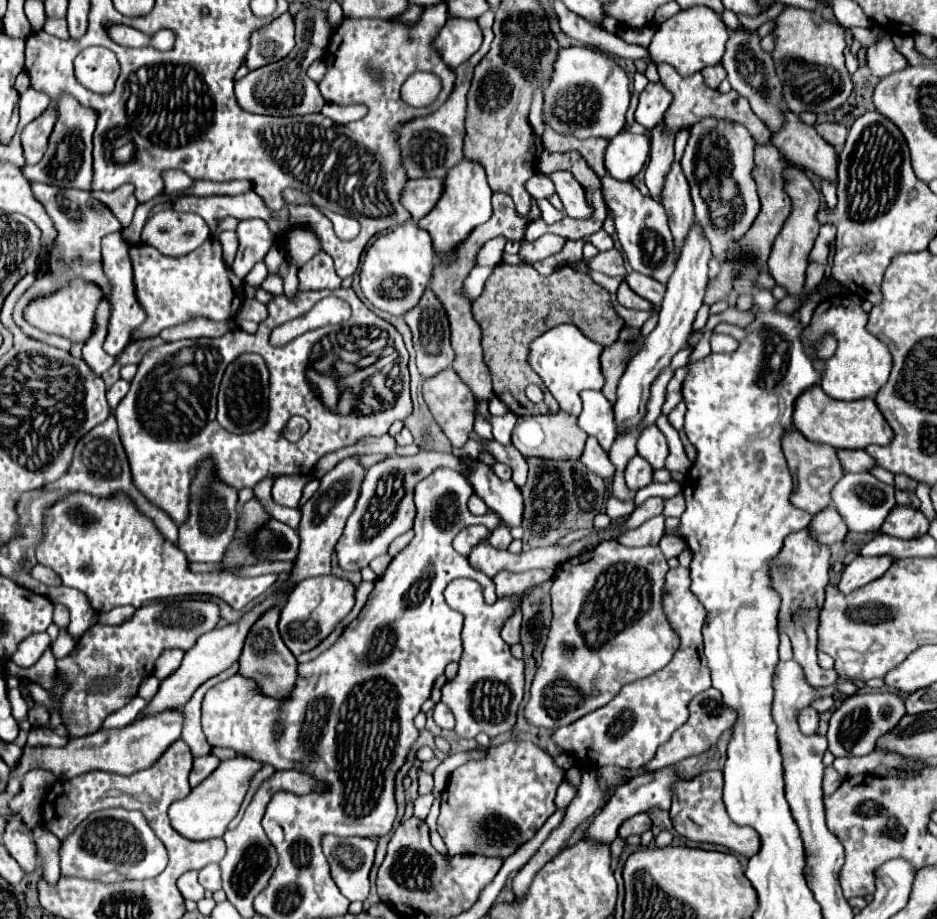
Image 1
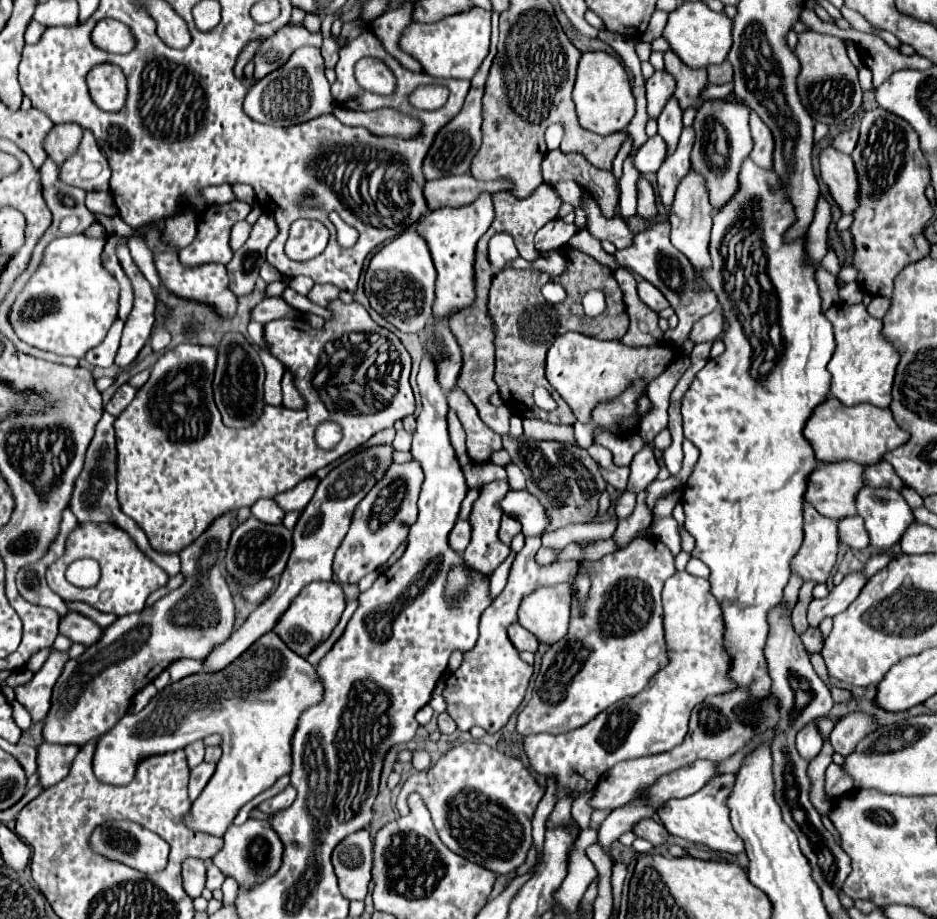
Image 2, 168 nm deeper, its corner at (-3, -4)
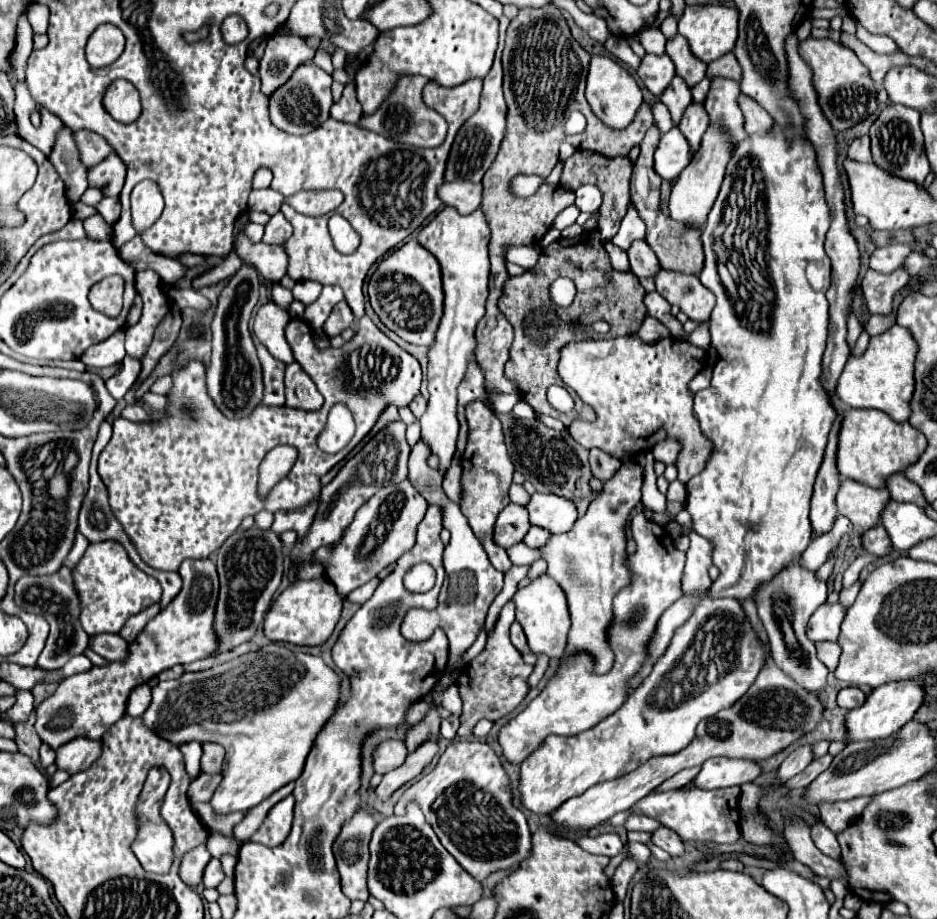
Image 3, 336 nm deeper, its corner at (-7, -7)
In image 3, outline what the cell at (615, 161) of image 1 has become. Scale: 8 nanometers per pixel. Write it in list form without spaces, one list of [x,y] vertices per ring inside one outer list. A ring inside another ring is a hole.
[[[672,128],[660,138],[654,152],[654,170],[664,178],[676,178],[690,162],[690,146],[678,128]]]

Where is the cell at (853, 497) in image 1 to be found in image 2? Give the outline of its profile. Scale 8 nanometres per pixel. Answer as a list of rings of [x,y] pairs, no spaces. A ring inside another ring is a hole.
[[[864,487],[856,497],[858,515],[866,521],[870,543],[878,551],[892,549],[916,521],[904,497],[894,489]]]

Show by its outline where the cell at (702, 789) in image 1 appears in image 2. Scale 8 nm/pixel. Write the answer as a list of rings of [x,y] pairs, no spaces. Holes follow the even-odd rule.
[[[722,773],[722,775],[716,775],[710,783],[706,783],[698,793],[684,799],[670,799],[656,811],[662,825],[668,829],[668,833],[682,837],[690,843],[700,843],[714,851],[724,851],[724,853],[742,853],[744,843],[730,825],[730,811],[726,805],[730,791],[734,787],[734,779],[736,779],[734,775]]]

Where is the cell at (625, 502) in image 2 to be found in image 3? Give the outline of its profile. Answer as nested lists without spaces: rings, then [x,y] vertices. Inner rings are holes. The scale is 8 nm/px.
[[[642,512],[632,518],[630,530],[636,542],[636,552],[628,556],[626,562],[630,570],[630,584],[614,596],[612,622],[606,630],[606,640],[614,652],[612,670],[608,674],[596,674],[594,656],[588,652],[578,652],[564,658],[556,674],[548,680],[546,688],[500,730],[498,742],[508,762],[520,764],[550,734],[574,736],[616,712],[630,694],[630,680],[642,670],[642,664],[646,662],[648,642],[656,632],[660,616],[682,596],[680,578],[686,554],[680,552],[670,538],[664,538],[660,526],[646,520]]]

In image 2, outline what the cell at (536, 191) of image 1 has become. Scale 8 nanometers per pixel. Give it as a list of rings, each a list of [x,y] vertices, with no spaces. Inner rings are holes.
[[[558,181],[554,185],[556,193],[562,197],[564,203],[570,203],[574,207],[574,213],[578,215],[574,219],[574,225],[578,227],[578,231],[586,229],[586,209],[584,209],[584,189],[574,183],[574,181]]]

